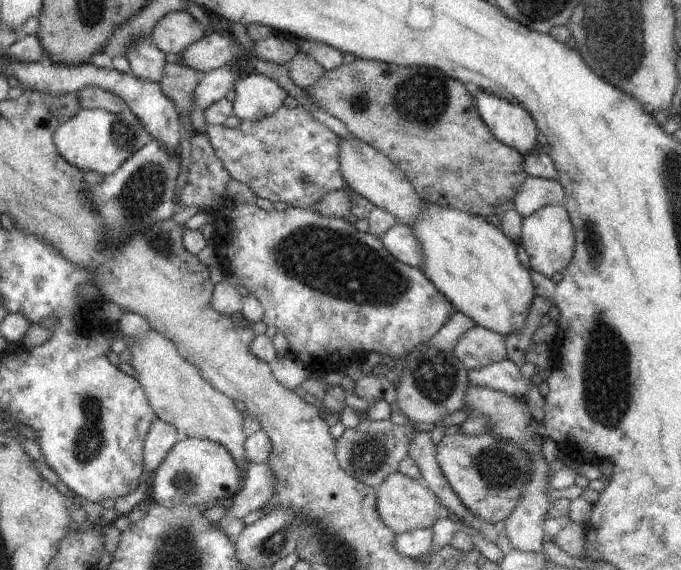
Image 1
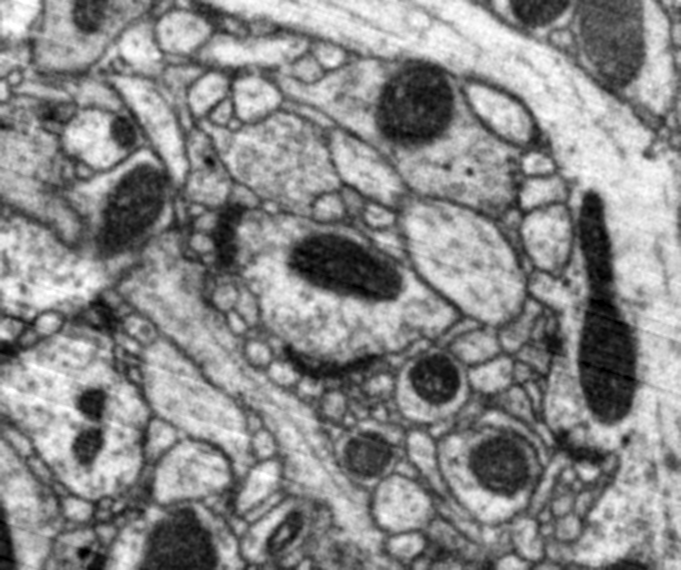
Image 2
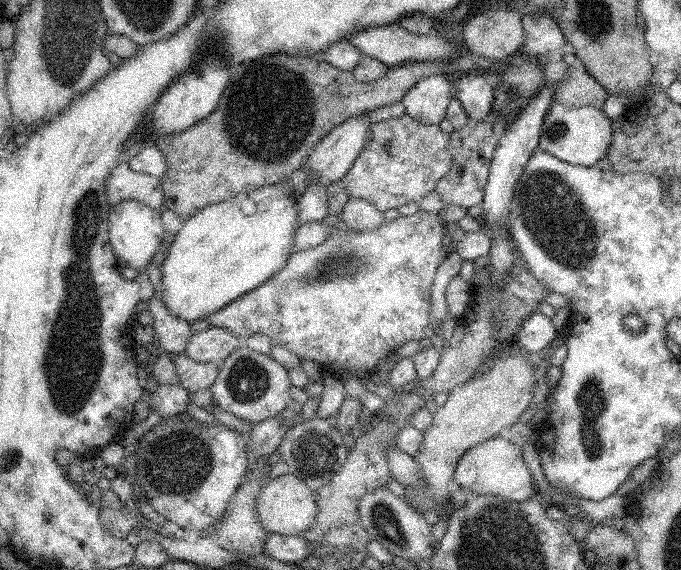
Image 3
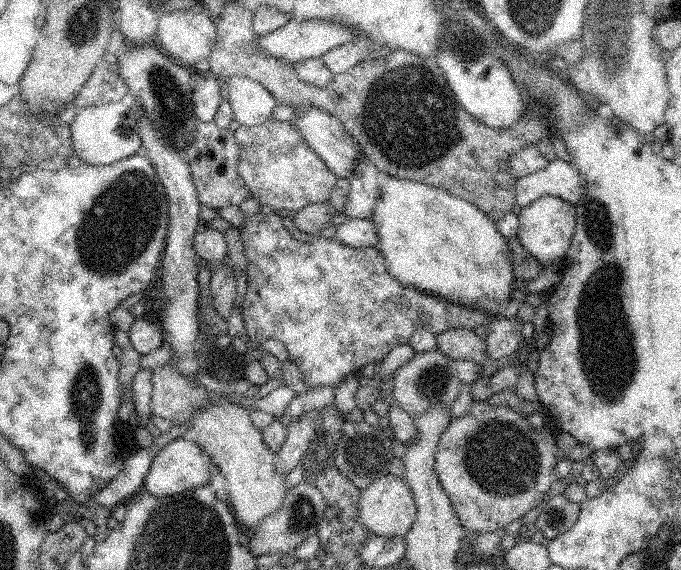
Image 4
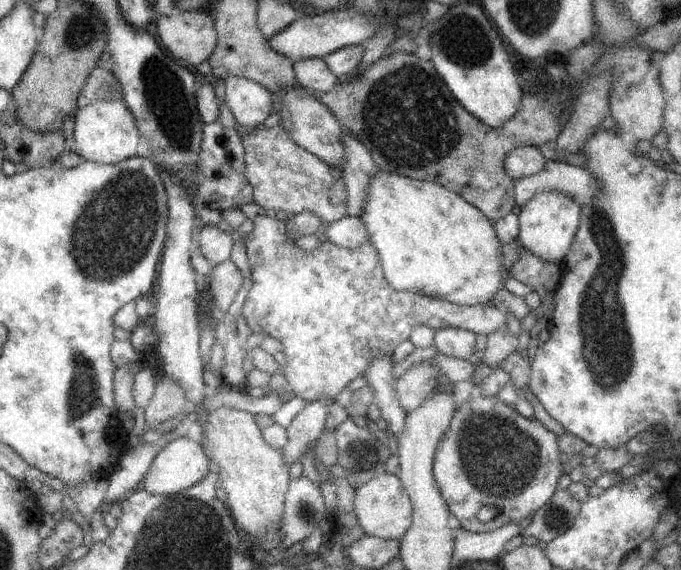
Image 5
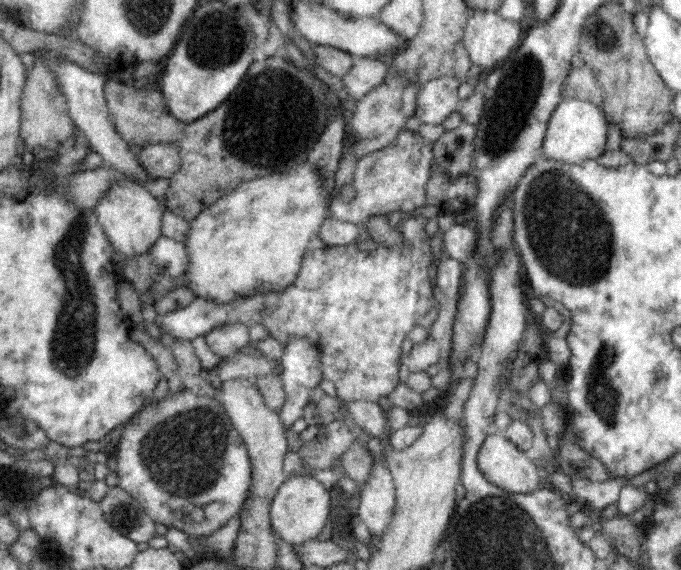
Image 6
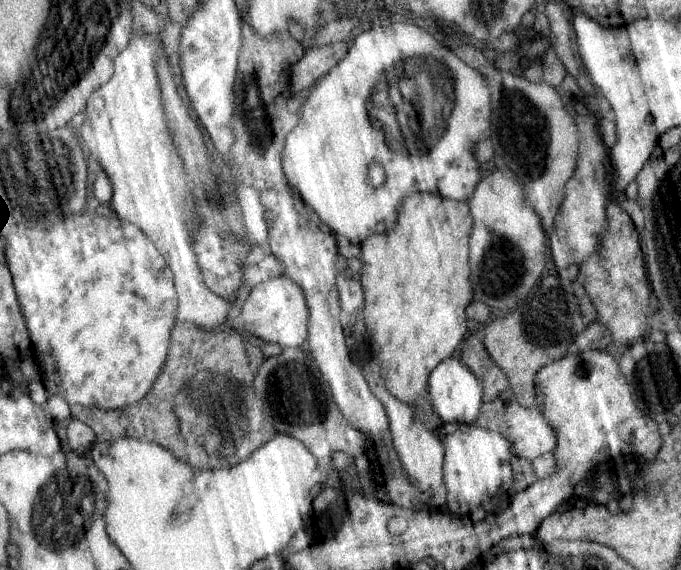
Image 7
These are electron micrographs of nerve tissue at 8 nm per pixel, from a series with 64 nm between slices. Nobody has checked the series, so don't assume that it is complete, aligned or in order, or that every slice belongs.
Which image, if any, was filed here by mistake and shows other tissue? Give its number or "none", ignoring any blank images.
7

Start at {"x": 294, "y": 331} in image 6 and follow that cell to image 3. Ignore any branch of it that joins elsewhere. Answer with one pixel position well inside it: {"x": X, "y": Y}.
{"x": 348, "y": 303}

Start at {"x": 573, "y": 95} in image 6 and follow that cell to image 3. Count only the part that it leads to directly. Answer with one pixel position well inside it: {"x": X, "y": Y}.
{"x": 576, "y": 88}

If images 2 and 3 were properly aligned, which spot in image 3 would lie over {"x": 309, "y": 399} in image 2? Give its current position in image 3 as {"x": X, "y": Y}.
{"x": 371, "y": 399}

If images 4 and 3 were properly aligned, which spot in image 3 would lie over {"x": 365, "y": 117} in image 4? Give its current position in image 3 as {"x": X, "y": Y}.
{"x": 315, "y": 117}

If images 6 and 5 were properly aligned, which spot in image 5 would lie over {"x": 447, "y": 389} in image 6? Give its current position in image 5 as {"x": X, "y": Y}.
{"x": 233, "y": 389}

